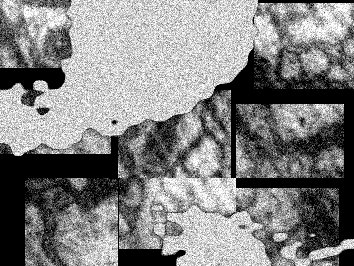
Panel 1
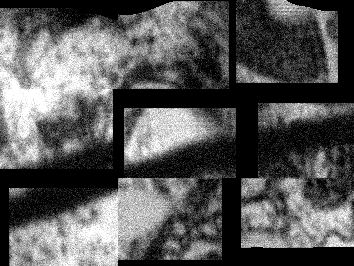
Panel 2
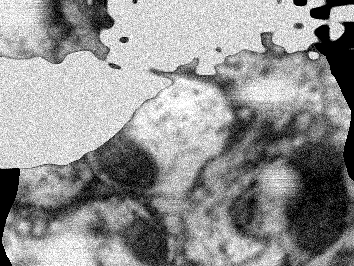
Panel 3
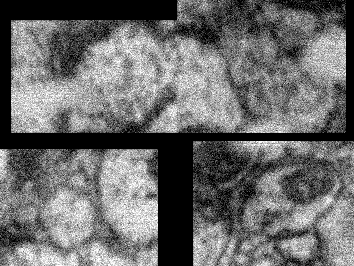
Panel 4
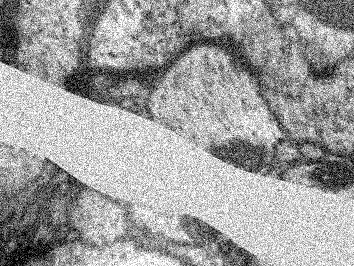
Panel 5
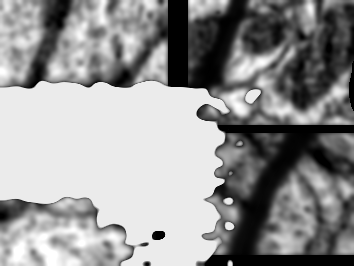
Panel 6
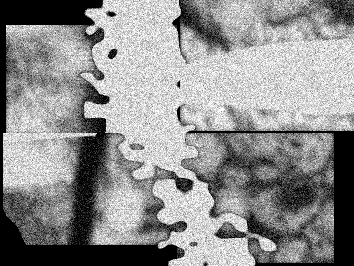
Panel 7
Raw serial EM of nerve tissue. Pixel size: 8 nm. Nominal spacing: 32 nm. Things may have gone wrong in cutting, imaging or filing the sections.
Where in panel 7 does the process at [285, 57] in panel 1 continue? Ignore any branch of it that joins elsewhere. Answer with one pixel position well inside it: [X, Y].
[236, 177]

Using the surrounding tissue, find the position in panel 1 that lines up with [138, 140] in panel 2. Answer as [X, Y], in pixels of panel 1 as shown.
[159, 180]

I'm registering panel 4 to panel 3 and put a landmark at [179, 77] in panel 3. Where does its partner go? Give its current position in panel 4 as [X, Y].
[149, 128]

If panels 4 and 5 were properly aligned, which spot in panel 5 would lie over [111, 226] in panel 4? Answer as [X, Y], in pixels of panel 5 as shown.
[145, 224]

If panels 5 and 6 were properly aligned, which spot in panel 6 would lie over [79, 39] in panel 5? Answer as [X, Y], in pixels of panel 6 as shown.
[37, 47]

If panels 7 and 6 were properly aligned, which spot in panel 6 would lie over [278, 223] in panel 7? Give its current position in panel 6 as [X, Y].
[235, 64]

